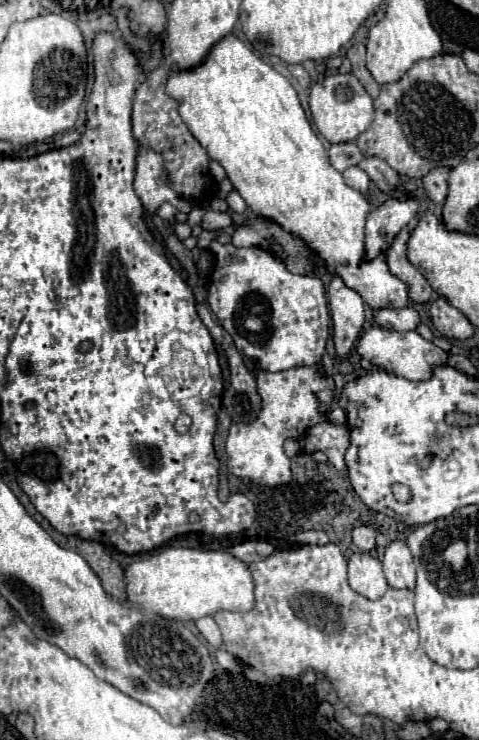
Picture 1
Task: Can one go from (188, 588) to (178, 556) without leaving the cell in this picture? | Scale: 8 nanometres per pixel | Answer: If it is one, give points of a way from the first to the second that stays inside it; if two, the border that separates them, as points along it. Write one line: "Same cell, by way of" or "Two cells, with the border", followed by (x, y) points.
Same cell, by way of (180, 568)

